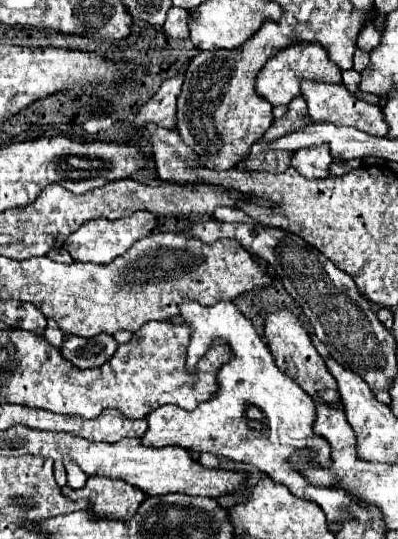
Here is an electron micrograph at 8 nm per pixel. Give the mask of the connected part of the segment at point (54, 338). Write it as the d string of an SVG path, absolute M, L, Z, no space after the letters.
M47 319L47 326L44 331L44 337L54 346L55 348L60 348L61 343L64 339L64 333L57 326L53 319Z

